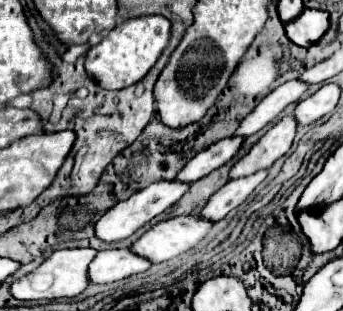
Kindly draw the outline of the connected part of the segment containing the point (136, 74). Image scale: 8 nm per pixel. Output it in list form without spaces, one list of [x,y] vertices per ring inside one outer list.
[[[140,16],[124,20],[114,30],[110,30],[96,46],[90,48],[84,64],[86,72],[104,90],[128,88],[148,74],[148,70],[160,58],[162,50],[168,46],[170,38],[172,38],[172,24],[164,16]]]

